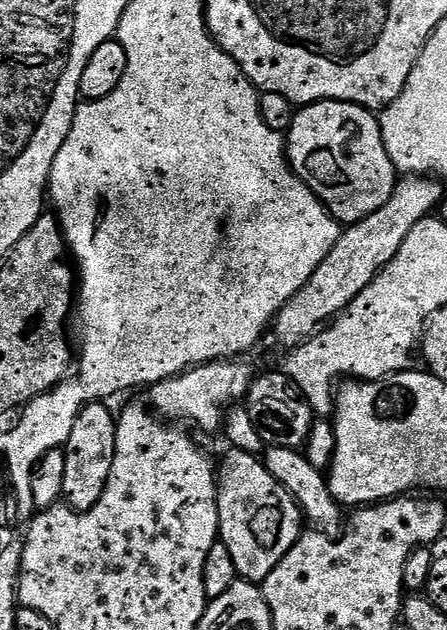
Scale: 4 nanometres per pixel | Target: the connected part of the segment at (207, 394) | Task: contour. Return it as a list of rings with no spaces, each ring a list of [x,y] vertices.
[[[238,358],[216,360],[213,364],[199,364],[197,368],[191,368],[188,372],[181,372],[179,376],[161,380],[159,384],[155,384],[149,389],[151,400],[149,400],[149,403],[152,405],[153,411],[167,421],[182,422],[178,420],[187,420],[188,423],[195,424],[202,432],[214,432],[217,428],[219,431],[223,427],[224,413],[227,411],[228,406],[241,401],[250,390],[251,380],[255,379],[256,372],[253,372],[248,365],[242,363],[246,362]]]

